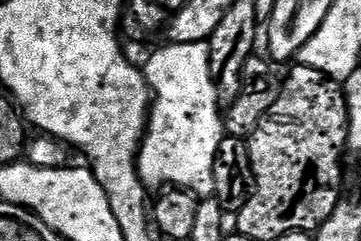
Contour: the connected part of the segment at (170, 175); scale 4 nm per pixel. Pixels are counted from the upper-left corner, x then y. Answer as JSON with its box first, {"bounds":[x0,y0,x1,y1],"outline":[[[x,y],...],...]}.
{"bounds":[142,41,226,198],"outline":[[[208,41],[190,42],[189,44],[169,44],[165,43],[164,48],[160,48],[148,60],[148,65],[143,65],[142,71],[148,80],[148,87],[152,89],[155,100],[150,109],[150,144],[152,140],[152,153],[148,156],[148,169],[145,167],[142,172],[142,179],[145,188],[149,190],[164,190],[169,186],[177,188],[189,188],[201,198],[211,197],[214,193],[214,162],[218,158],[218,146],[226,135],[226,120],[222,115],[222,109],[216,99],[216,78],[212,74],[212,51]]]}

